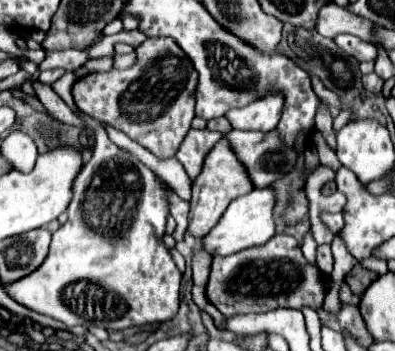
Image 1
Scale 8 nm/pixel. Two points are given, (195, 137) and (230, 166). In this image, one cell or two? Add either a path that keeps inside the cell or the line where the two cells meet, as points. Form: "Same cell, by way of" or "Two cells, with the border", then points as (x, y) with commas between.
Two cells, with the border (191, 183), (194, 183), (194, 180), (200, 175), (206, 156), (212, 151), (212, 148), (214, 148), (214, 146), (220, 140), (222, 140), (223, 137)

